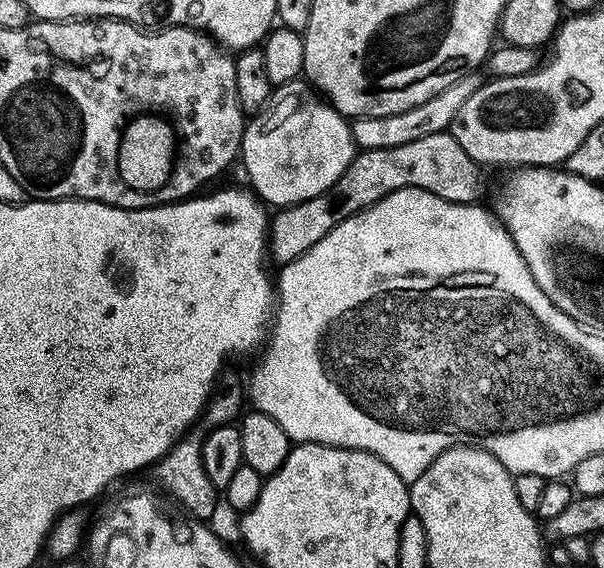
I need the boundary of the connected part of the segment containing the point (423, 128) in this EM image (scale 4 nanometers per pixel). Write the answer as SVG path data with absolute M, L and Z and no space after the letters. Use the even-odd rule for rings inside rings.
M482 70L466 72L456 82L452 82L451 86L446 87L440 95L434 95L428 102L410 111L390 116L355 117L350 124L355 145L363 151L388 149L427 137L428 134L447 131L452 121L455 120L456 114L459 113L460 107L464 106L464 102L470 100L472 94L482 89L490 79L489 75L483 72Z

